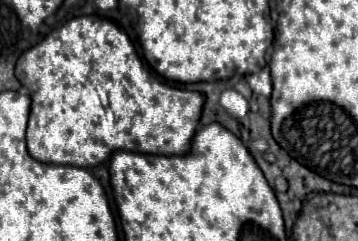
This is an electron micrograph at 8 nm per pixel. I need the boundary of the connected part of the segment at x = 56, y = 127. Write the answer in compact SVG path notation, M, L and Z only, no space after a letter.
M82 16L50 32L40 44L24 52L16 62L16 78L30 90L32 112L28 120L28 152L38 162L96 168L116 150L176 156L188 154L200 124L204 94L168 86L154 78L138 58L126 32L100 16Z

